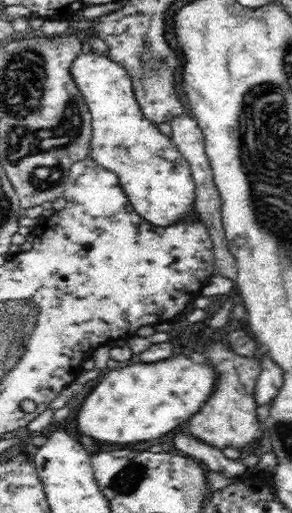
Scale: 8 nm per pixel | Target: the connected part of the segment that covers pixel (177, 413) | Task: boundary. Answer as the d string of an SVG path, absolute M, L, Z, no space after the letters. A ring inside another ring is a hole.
M175 355L157 363L135 363L123 369L115 368L115 371L109 371L100 379L99 385L84 399L83 407L79 409L77 429L101 443L107 441L111 445L149 441L177 429L177 425L189 421L189 417L201 409L217 385L217 373L209 363L191 363L191 359L185 355Z

